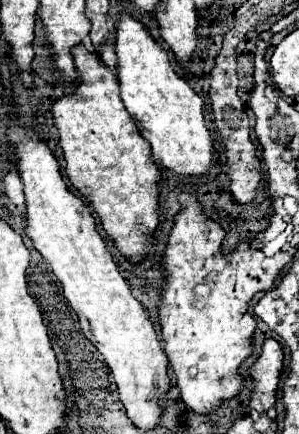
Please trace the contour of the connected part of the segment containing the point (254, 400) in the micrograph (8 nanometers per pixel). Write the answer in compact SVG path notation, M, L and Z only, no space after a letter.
M268 338L262 344L260 356L250 366L250 378L254 382L254 388L250 392L248 408L266 412L270 418L276 416L274 402L276 402L276 388L278 388L278 376L282 372L282 348L276 340Z

